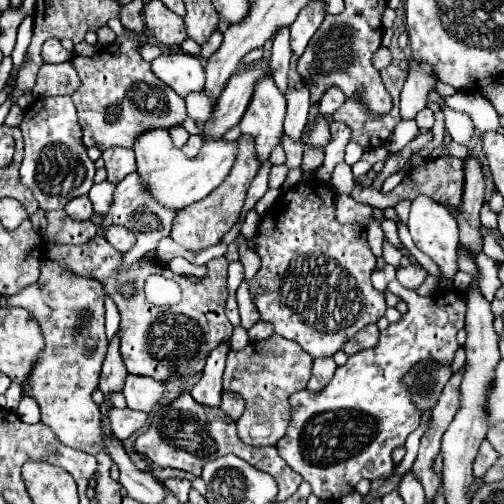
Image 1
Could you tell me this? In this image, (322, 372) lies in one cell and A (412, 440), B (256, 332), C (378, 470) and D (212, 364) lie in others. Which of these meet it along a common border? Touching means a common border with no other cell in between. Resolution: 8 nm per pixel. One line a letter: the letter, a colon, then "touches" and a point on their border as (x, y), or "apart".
A: apart
B: apart
C: touches (323, 386)
D: apart

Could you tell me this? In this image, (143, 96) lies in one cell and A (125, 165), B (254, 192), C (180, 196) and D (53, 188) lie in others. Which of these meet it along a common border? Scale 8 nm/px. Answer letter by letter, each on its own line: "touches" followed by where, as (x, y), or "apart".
A: touches (117, 145)
B: apart
C: touches (147, 130)
D: touches (78, 122)

